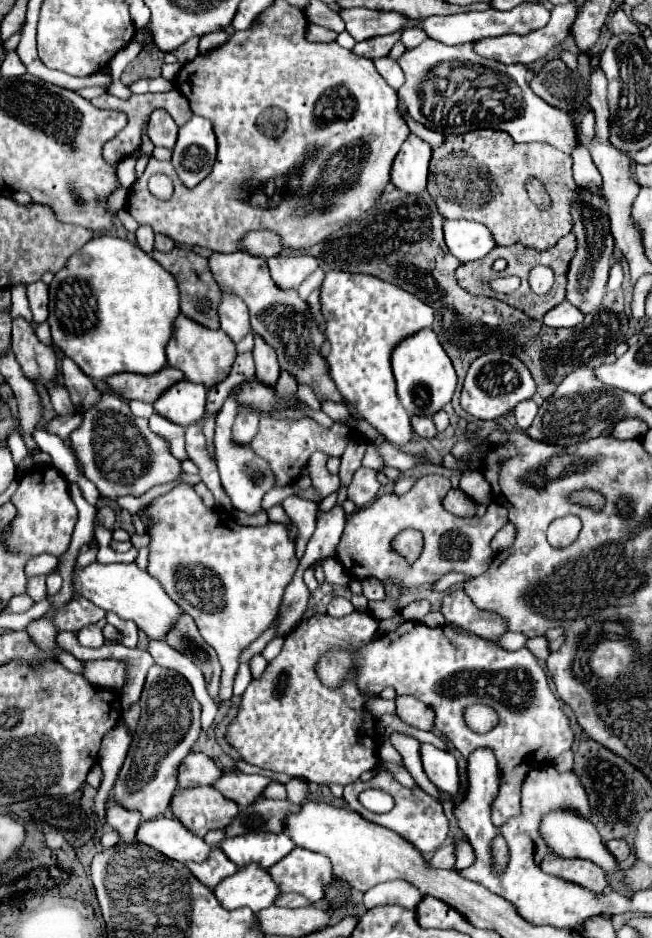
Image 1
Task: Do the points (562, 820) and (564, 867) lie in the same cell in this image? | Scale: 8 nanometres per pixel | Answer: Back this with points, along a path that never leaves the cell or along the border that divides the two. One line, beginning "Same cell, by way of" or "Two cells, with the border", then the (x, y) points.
Two cells, with the border (557, 855), (563, 858), (577, 858), (589, 860), (591, 863), (597, 864), (606, 873), (606, 876), (608, 876)

